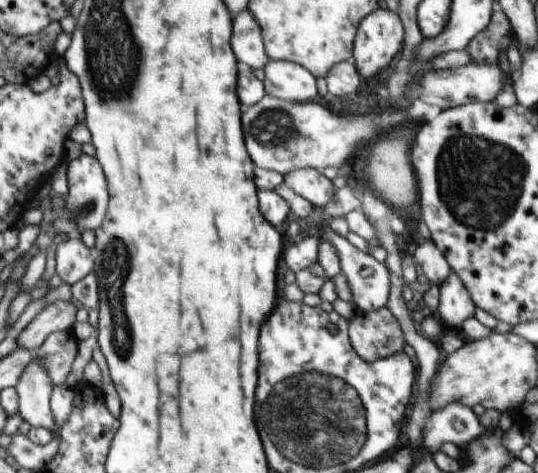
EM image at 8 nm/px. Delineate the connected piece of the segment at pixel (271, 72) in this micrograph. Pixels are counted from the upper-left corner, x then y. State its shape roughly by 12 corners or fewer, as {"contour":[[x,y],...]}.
{"contour":[[286,60],[262,68],[263,91],[287,102],[316,97],[315,76]]}

